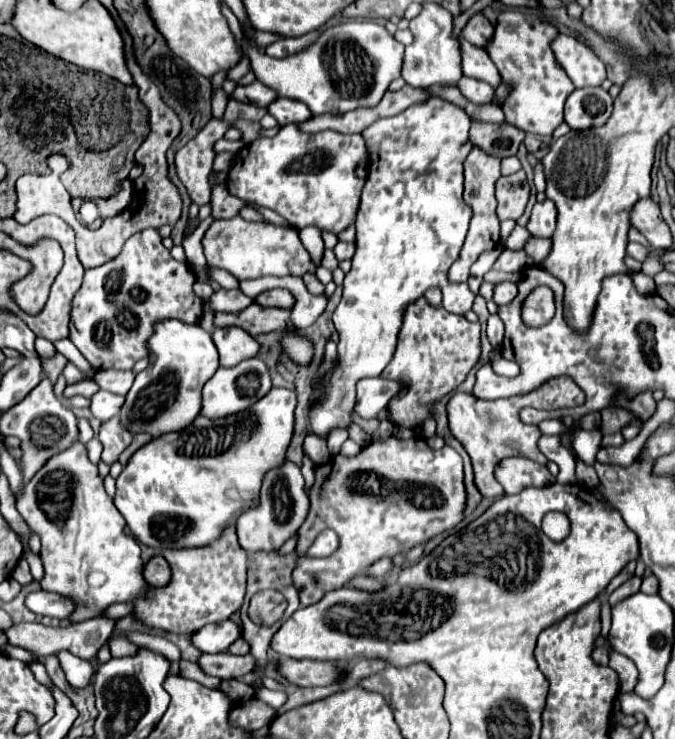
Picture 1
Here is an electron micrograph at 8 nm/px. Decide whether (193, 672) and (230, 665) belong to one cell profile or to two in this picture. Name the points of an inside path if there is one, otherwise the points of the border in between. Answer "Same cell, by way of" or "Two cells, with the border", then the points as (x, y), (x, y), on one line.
Two cells, with the border (197, 661), (198, 665), (201, 667), (201, 670), (205, 674), (207, 674), (207, 676), (218, 678), (220, 679), (220, 681)

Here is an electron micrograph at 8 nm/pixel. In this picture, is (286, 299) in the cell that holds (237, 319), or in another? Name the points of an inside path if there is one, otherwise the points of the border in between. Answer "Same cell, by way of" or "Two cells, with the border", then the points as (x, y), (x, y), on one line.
Two cells, with the border (254, 301), (259, 306), (265, 308), (290, 309)

